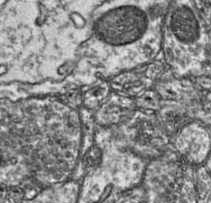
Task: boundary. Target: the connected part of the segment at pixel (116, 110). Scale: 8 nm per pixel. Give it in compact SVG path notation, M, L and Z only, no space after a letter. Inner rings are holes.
M111 91L109 96L94 112L94 122L104 127L118 126L125 122L133 114L135 109L134 98Z

